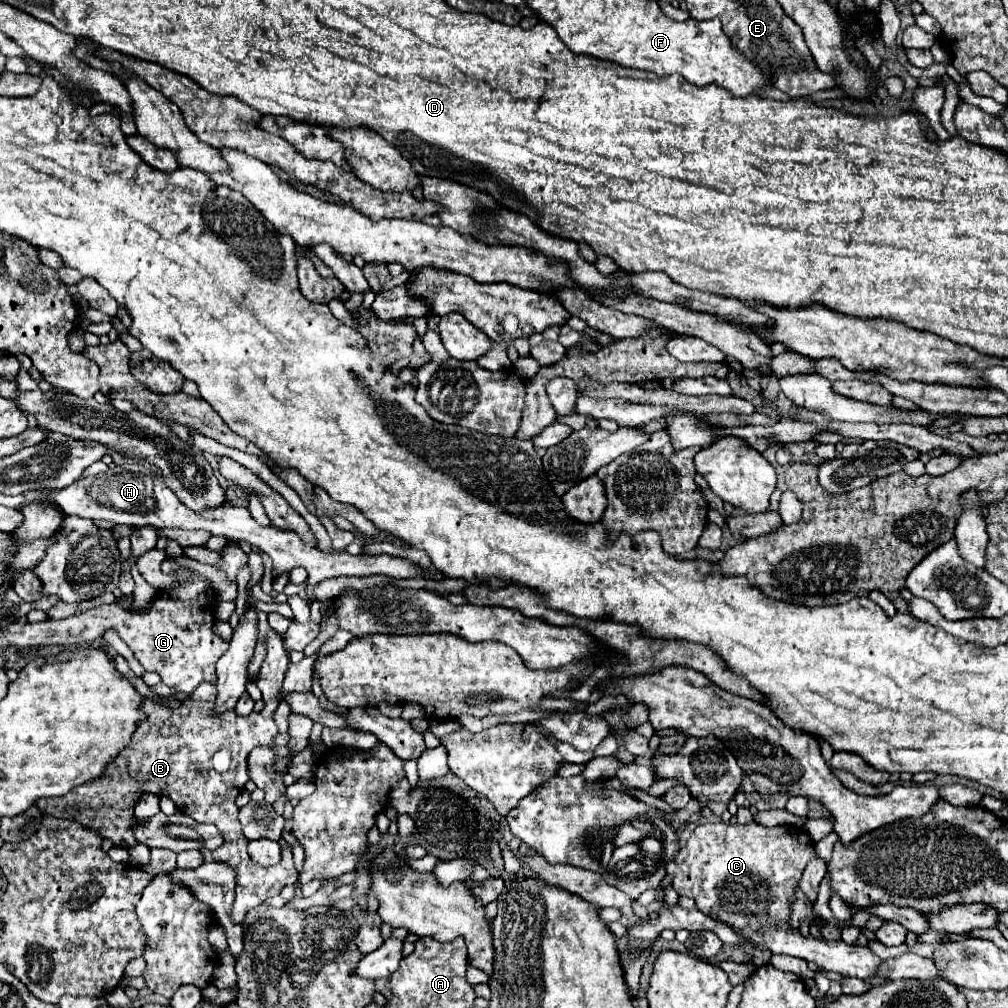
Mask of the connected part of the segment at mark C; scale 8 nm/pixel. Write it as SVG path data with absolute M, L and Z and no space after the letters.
M755 821L747 825L705 823L695 827L687 845L667 863L665 871L673 877L677 895L691 897L701 913L735 929L751 947L799 957L815 963L823 971L865 979L871 985L887 983L879 981L877 965L881 961L867 947L803 935L791 927L789 915L795 903L795 887L813 857L813 841L801 827L763 827Z

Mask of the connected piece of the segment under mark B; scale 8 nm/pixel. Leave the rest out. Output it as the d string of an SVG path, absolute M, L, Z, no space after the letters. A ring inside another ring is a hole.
M261 611L259 641L265 641L267 645L267 657L257 682L265 703L261 713L239 717L235 709L229 709L221 715L215 715L213 705L217 699L217 689L213 683L199 685L195 693L191 693L191 697L175 711L145 699L147 721L139 725L133 741L113 759L113 763L109 763L105 775L101 779L89 781L87 785L75 787L71 793L67 793L67 797L51 799L43 805L45 809L41 809L43 813L77 821L87 829L97 829L101 837L111 839L117 847L131 847L135 843L131 825L137 801L145 793L173 799L181 813L193 817L199 823L213 823L219 831L223 831L223 847L200 852L205 863L223 861L227 865L235 865L235 871L239 873L239 885L235 889L235 903L231 913L235 923L243 923L247 909L253 909L263 901L279 895L285 885L295 885L297 881L292 847L289 845L281 850L281 861L275 866L261 867L253 863L247 853L249 841L243 835L237 819L239 807L235 805L235 799L243 791L243 785L249 781L247 753L251 753L251 749L257 745L269 745L275 749L275 753L287 753L287 747L277 747L271 743L271 739L277 735L277 725L273 721L273 713L279 707L277 689L282 686L290 658L283 649L281 637L269 627L267 615Z

